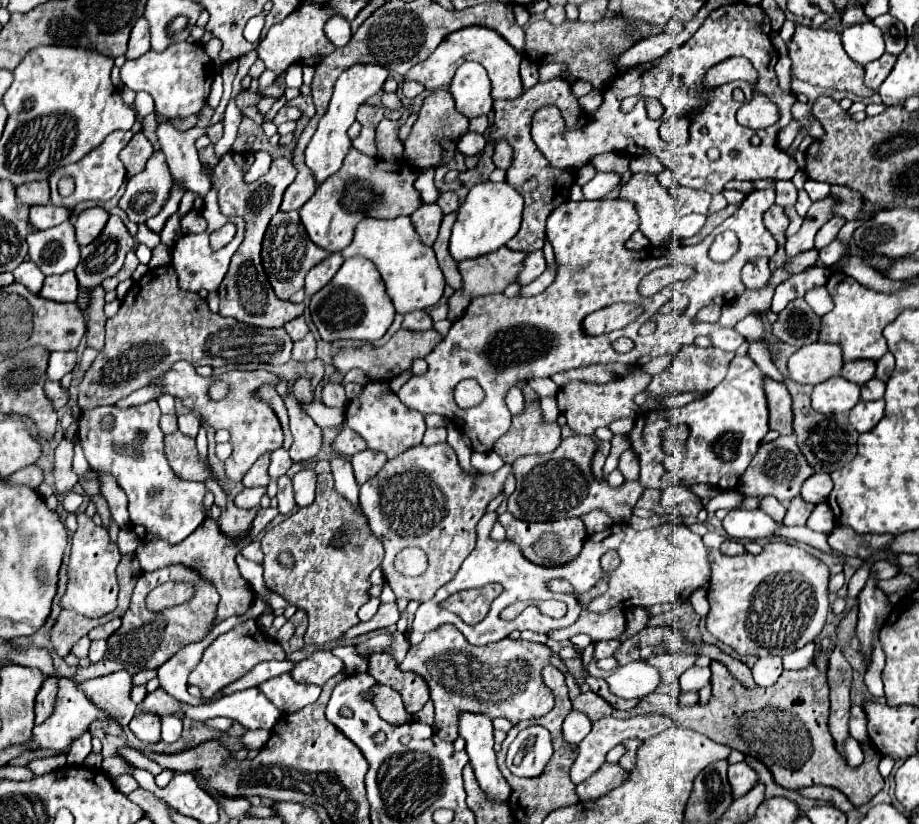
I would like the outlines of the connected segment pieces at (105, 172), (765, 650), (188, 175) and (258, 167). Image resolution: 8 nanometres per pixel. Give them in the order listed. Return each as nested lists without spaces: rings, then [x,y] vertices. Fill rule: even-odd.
[[[116,130],[116,132],[112,132],[98,148],[94,148],[90,154],[86,154],[80,162],[76,162],[76,164],[70,164],[70,166],[64,166],[64,168],[58,168],[52,176],[50,176],[50,188],[52,188],[52,198],[50,198],[50,202],[54,204],[54,206],[64,206],[64,208],[74,208],[74,206],[78,206],[80,202],[86,202],[86,200],[94,200],[94,202],[106,202],[106,200],[110,200],[116,192],[118,192],[118,188],[122,186],[122,182],[124,182],[124,178],[126,178],[126,170],[124,170],[124,164],[120,162],[120,158],[118,158],[118,152],[126,146],[126,142],[132,138],[130,136],[132,132],[124,132],[124,130]],[[64,176],[72,176],[74,180],[76,180],[76,192],[72,194],[72,196],[68,196],[68,198],[62,198],[60,194],[58,194],[58,180],[60,178],[64,178]]]
[[[772,542],[764,546],[762,554],[742,554],[742,556],[724,556],[720,550],[712,552],[712,580],[708,584],[708,600],[710,612],[706,616],[706,628],[712,636],[716,636],[722,644],[736,650],[740,656],[784,656],[794,652],[796,648],[806,646],[812,642],[830,610],[828,604],[828,566],[818,560],[816,556],[808,554],[804,548],[786,544],[786,542]]]
[[[170,120],[160,122],[156,130],[160,150],[166,154],[172,178],[176,178],[178,182],[182,182],[186,190],[190,188],[196,194],[208,194],[211,188],[210,179],[202,173],[198,150],[194,146],[196,138],[202,134],[204,134],[202,128],[180,132],[174,128]]]
[[[259,150],[254,152],[255,160],[250,169],[245,173],[244,180],[247,183],[251,183],[264,176],[268,170],[270,170],[270,164],[272,164],[272,158],[268,152]]]

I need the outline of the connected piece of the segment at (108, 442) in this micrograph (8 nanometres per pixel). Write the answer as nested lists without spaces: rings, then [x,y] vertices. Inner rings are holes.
[[[156,400],[142,406],[118,408],[118,406],[98,406],[80,416],[78,438],[82,442],[84,456],[92,470],[112,474],[118,486],[128,494],[128,512],[132,530],[142,542],[166,540],[168,544],[178,544],[188,538],[206,518],[202,510],[202,498],[206,486],[202,482],[190,482],[172,472],[166,454],[164,454],[164,432],[160,430],[160,408]],[[112,414],[114,428],[102,430],[100,420]],[[138,432],[144,432],[146,438],[140,442]],[[138,442],[138,454],[120,454],[120,446],[132,448]]]

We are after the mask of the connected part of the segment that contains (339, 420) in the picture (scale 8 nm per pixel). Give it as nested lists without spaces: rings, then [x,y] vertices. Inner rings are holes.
[[[317,402],[309,404],[300,403],[300,407],[304,409],[322,429],[339,426],[344,422],[344,411],[340,408],[327,407]]]

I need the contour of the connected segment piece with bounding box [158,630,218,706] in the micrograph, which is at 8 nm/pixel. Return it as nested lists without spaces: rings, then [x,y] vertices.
[[[210,630],[208,636],[200,642],[188,644],[184,650],[180,650],[176,656],[172,656],[172,660],[164,662],[158,668],[158,680],[160,680],[160,688],[164,692],[168,692],[170,696],[174,696],[176,700],[182,702],[190,702],[190,704],[205,704],[209,699],[192,698],[186,688],[188,688],[188,676],[200,662],[202,652],[212,644],[212,640],[218,638],[216,630]]]

